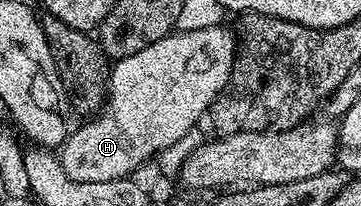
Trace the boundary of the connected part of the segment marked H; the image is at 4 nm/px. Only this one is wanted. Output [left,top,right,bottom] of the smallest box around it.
[58,24,238,182]

